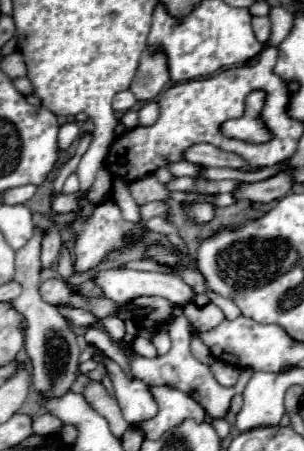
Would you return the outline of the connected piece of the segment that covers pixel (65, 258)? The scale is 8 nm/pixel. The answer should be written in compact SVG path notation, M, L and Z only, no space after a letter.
M63 242L61 246L61 254L59 254L59 262L57 262L57 270L63 278L71 276L71 266L73 266L73 258L71 258L71 250L67 248L67 242Z

